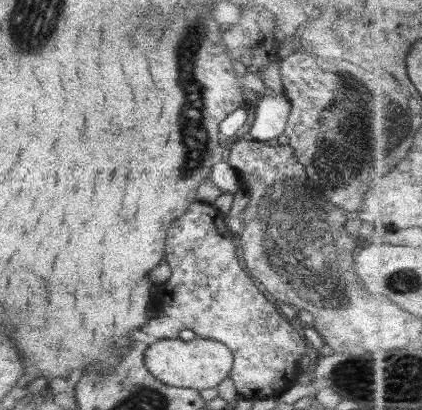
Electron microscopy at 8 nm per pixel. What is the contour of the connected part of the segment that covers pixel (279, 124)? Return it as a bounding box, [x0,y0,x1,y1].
[248,91,289,142]

